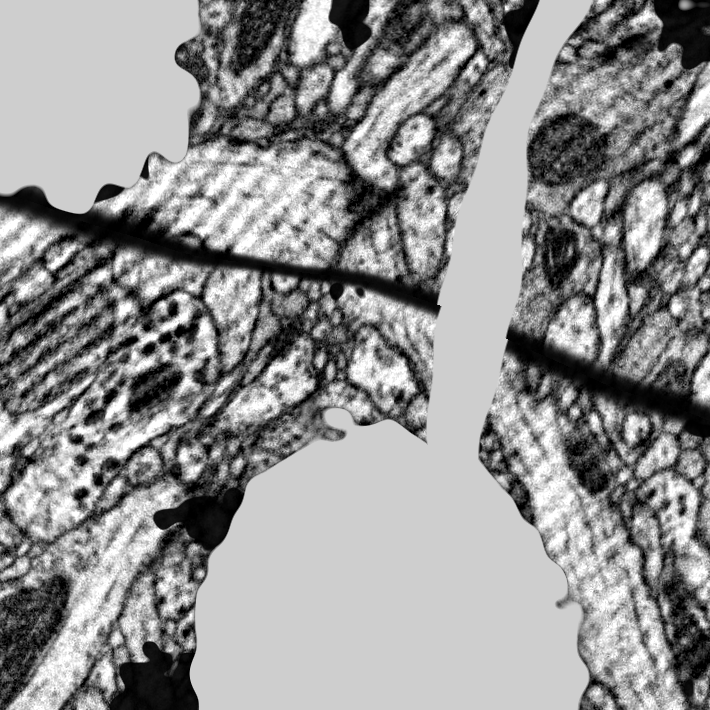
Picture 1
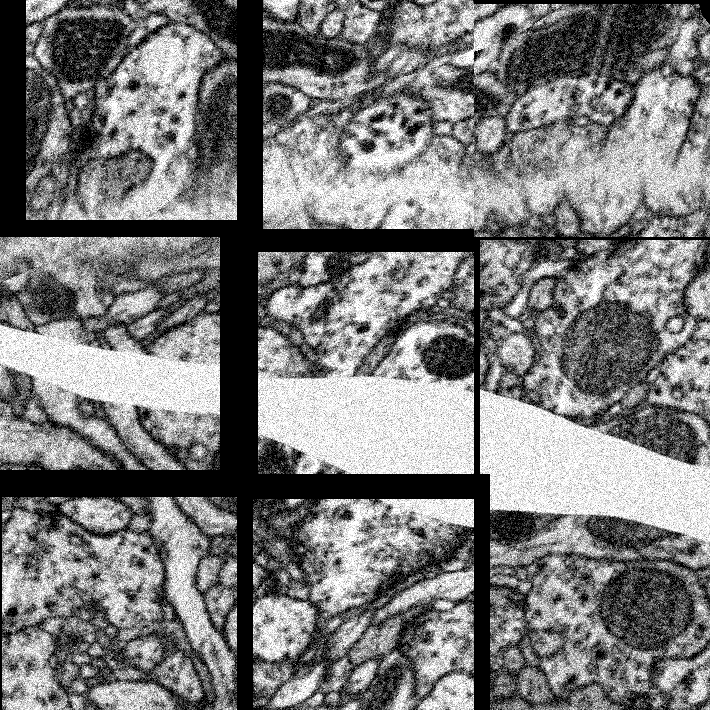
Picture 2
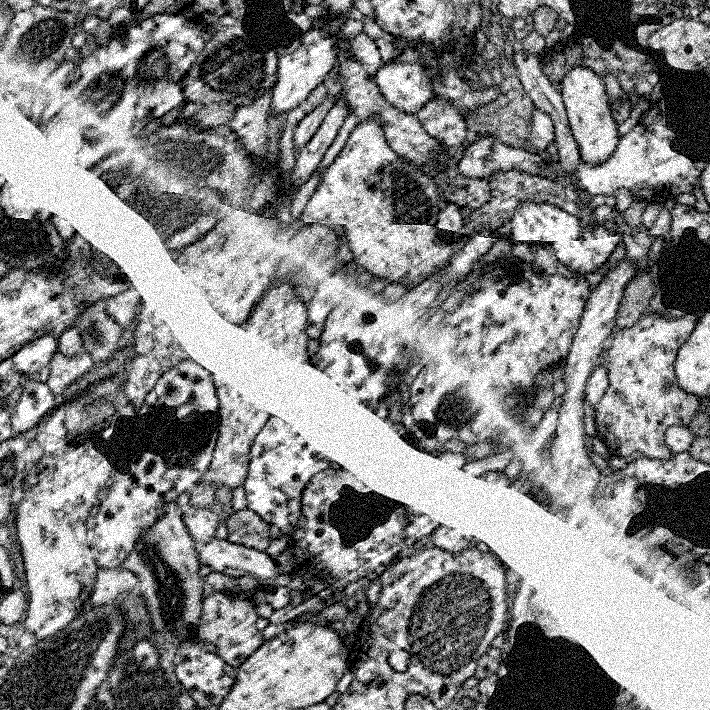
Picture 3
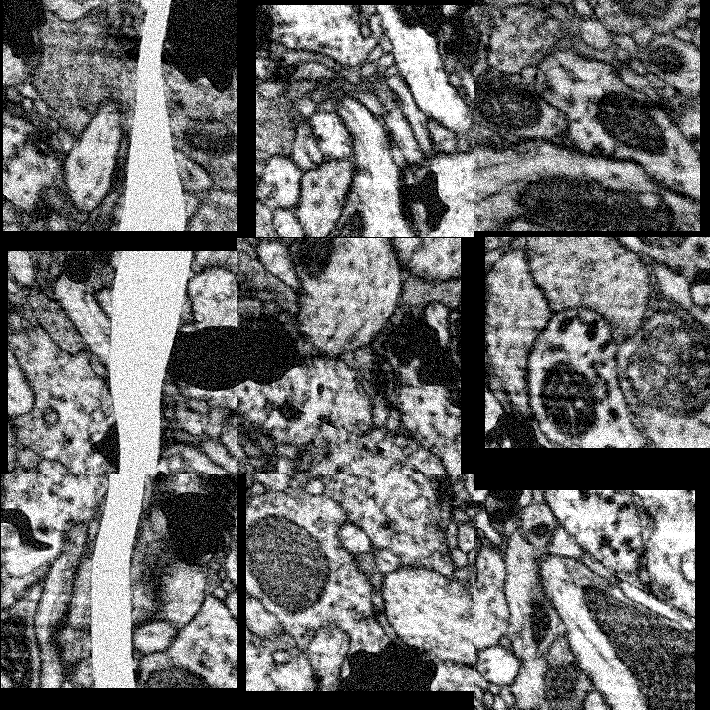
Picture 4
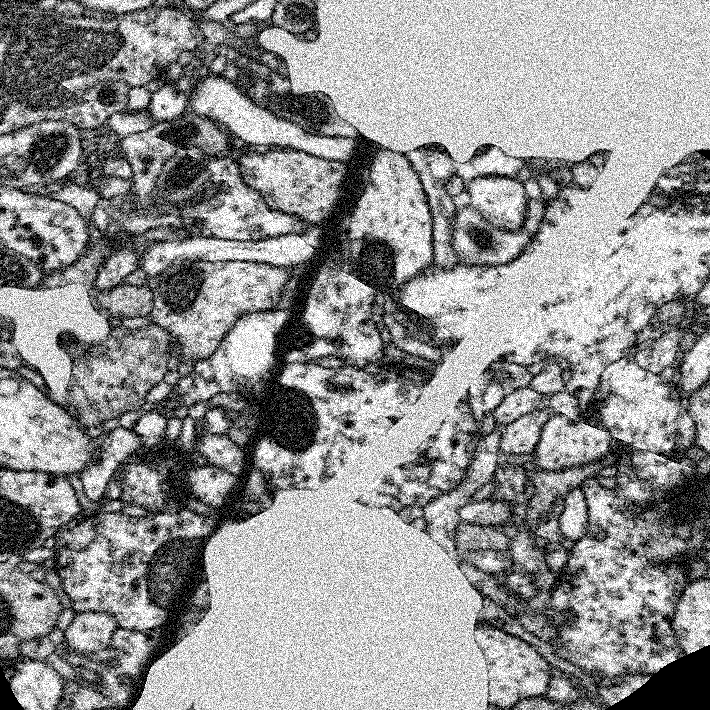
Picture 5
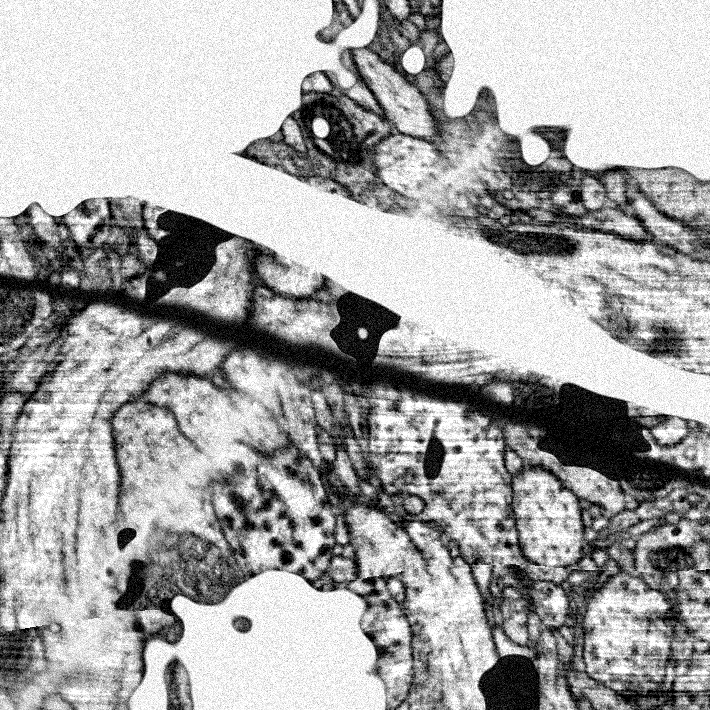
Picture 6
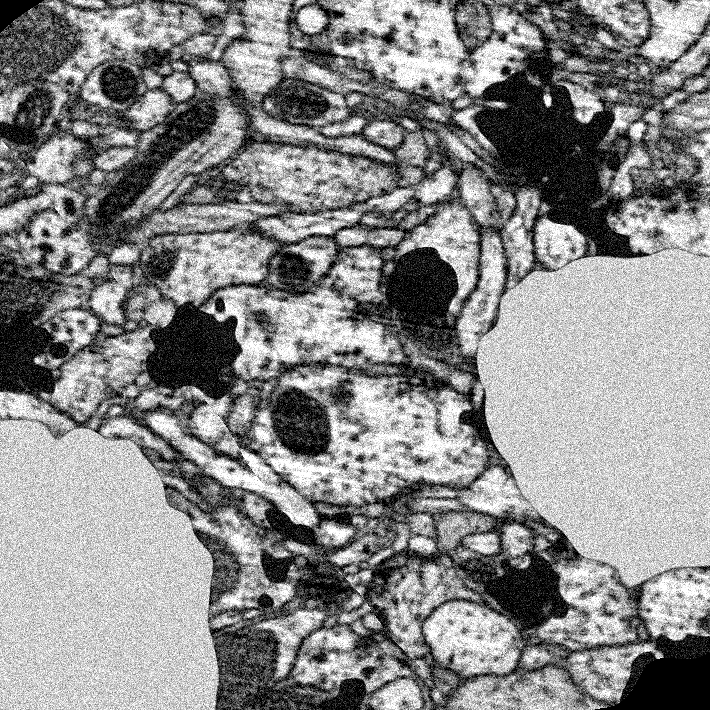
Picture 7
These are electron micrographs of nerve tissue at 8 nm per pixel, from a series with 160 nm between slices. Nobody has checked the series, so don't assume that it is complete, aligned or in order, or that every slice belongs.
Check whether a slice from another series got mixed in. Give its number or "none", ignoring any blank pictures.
none

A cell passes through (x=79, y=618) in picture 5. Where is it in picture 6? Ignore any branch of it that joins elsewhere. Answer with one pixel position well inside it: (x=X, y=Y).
(x=590, y=477)

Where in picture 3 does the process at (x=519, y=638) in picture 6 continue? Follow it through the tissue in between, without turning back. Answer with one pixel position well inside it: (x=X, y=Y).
(x=228, y=621)

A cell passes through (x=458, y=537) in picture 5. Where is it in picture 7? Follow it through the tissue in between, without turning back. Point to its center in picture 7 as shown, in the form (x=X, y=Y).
(x=452, y=527)

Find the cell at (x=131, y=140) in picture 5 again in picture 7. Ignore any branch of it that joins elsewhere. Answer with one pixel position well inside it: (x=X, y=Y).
(x=149, y=110)

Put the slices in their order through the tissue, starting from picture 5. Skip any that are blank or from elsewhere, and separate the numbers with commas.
5, 7, 2, 3, 4, 1, 6

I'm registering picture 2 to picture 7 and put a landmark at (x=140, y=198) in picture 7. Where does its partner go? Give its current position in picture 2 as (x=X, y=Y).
(x=420, y=91)

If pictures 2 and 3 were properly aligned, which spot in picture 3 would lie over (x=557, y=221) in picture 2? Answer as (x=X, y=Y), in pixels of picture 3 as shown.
(x=314, y=615)

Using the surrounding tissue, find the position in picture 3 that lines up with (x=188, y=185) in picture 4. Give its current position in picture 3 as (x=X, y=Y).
(x=551, y=156)

